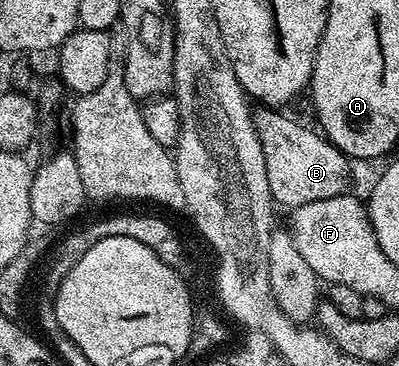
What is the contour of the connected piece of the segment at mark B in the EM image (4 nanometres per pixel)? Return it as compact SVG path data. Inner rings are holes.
M257 106L252 112L252 123L262 145L266 164L266 179L273 202L293 209L304 204L341 196L348 181L349 160L323 134L286 117L273 106Z

